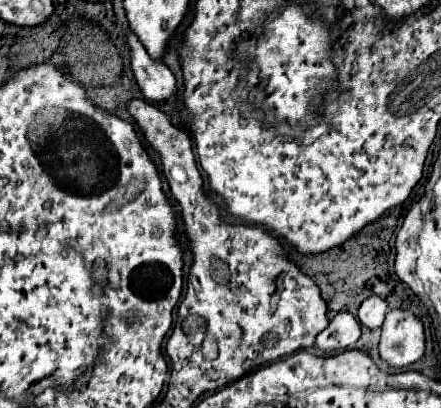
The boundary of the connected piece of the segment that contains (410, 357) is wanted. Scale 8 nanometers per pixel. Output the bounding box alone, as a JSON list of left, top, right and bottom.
[379,310,425,368]

